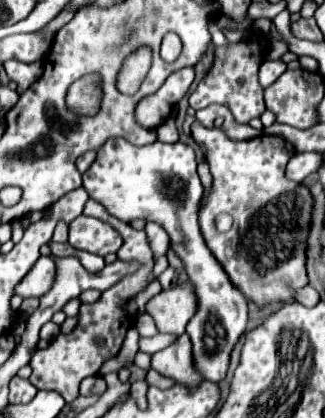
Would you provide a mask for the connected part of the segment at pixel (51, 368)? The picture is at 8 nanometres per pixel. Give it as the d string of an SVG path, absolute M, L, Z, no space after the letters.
M90 199L84 207L84 215L90 215L90 217L100 217L104 221L108 221L112 227L116 227L116 231L120 231L124 243L118 251L118 259L124 259L124 261L130 261L130 259L138 259L142 261L142 269L134 275L128 275L124 277L122 281L118 281L116 285L112 285L112 289L106 289L102 293L102 297L88 305L84 303L80 307L80 321L76 325L76 329L68 335L60 333L48 349L38 349L30 361L30 367L32 367L32 375L30 375L30 383L36 387L36 389L52 389L52 391L58 391L66 401L74 401L78 397L78 385L84 377L90 377L90 375L96 375L102 367L102 363L110 357L116 357L116 353L120 351L122 347L122 341L124 341L124 335L128 331L128 327L132 325L132 319L122 311L122 305L132 297L136 295L140 289L146 287L146 281L148 277L152 275L152 251L148 249L148 239L146 239L146 233L144 231L136 231L132 229L128 223L116 219L116 217L110 217L110 213L104 209L104 205L100 205L98 201Z

